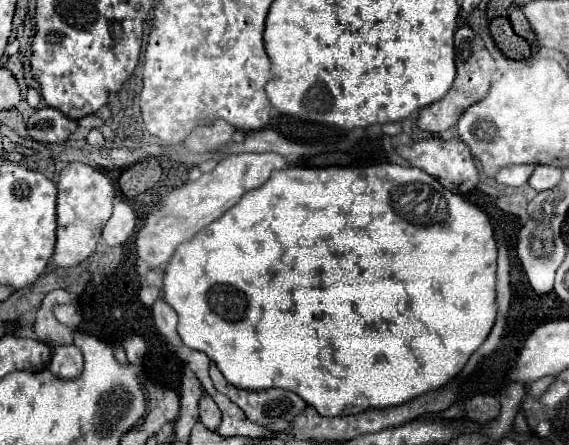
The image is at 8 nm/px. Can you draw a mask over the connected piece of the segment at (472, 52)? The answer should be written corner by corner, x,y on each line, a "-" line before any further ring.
462,25
456,29
456,79
450,87
450,91
444,95
444,99
432,103
432,107
424,107
418,113
418,127
422,131
430,131
430,133
442,133
446,129
450,129
452,125
456,125
456,121
460,119
460,115
474,103
478,103
480,99
486,97
492,77
496,73
496,63
492,59
492,55
486,51
484,41
480,37
474,35
474,31
468,25

